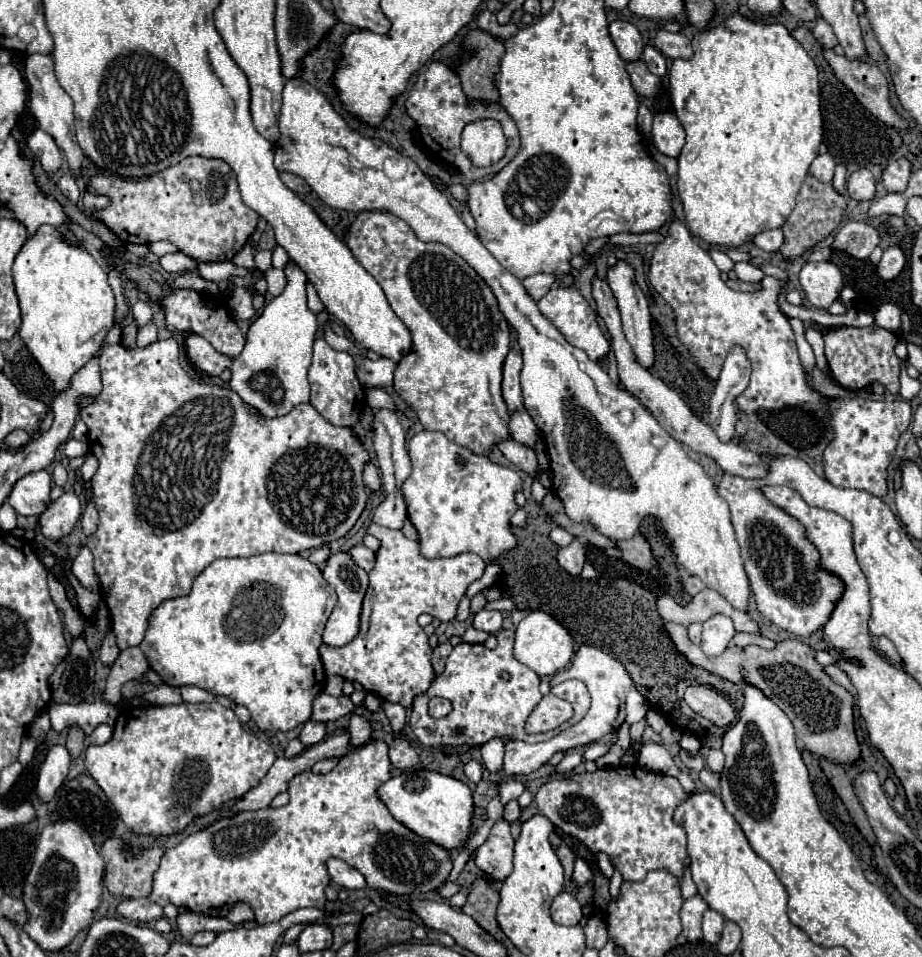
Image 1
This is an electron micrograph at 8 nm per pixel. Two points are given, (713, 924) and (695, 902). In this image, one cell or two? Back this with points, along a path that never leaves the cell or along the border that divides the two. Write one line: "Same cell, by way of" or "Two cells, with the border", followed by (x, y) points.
Two cells, with the border (703, 939), (702, 918), (703, 915), (707, 912), (707, 909), (710, 908)

